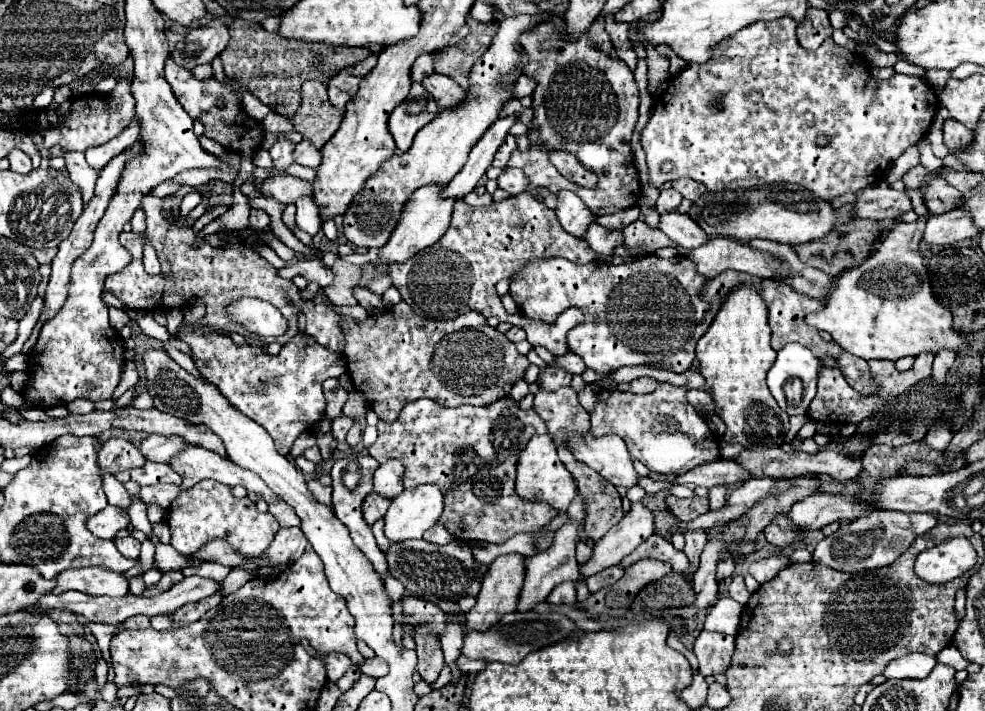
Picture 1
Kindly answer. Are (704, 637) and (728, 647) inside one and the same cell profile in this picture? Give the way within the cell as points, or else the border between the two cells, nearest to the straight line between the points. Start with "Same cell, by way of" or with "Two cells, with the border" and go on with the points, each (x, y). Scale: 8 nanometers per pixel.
Same cell, by way of (716, 642)

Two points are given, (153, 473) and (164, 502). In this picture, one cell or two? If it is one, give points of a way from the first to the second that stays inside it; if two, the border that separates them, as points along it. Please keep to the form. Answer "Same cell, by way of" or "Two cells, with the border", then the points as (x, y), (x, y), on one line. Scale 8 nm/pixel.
Two cells, with the border (141, 487), (154, 486), (155, 484), (162, 483), (181, 485)

